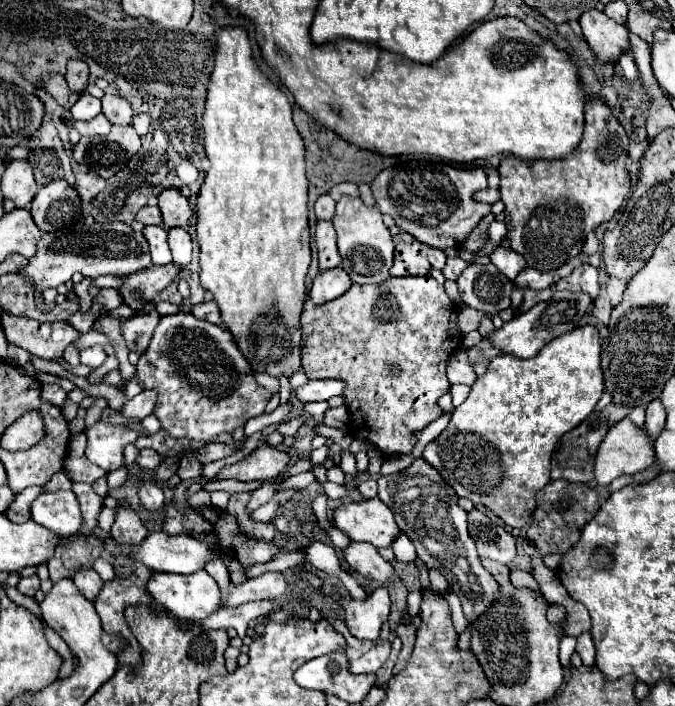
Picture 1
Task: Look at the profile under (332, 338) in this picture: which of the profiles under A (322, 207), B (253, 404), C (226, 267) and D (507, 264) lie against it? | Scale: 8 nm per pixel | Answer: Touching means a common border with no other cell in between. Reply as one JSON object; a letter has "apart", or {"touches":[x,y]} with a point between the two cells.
{"A":"apart","B":"apart","C":{"touches":[301,339]},"D":"apart"}

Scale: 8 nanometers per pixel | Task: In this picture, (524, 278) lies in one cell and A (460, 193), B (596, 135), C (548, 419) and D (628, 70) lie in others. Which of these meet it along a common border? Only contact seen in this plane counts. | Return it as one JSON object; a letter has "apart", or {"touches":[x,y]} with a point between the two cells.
{"A":"apart","B":{"touches":[538,270]},"C":"apart","D":"apart"}

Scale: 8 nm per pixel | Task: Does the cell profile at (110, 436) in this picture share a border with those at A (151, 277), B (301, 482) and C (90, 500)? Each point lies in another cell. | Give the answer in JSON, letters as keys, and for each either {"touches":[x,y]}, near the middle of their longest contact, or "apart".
{"A":"apart","B":"apart","C":"apart"}

